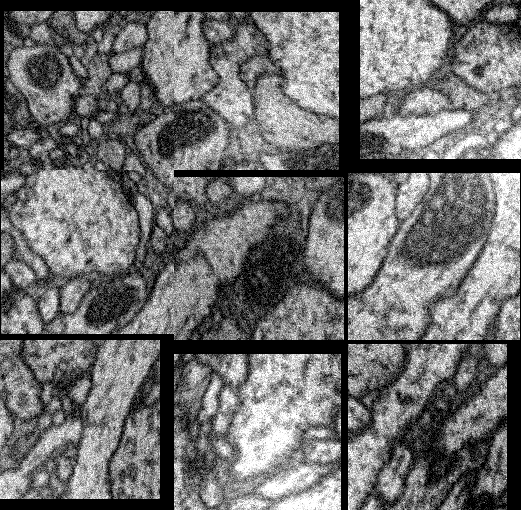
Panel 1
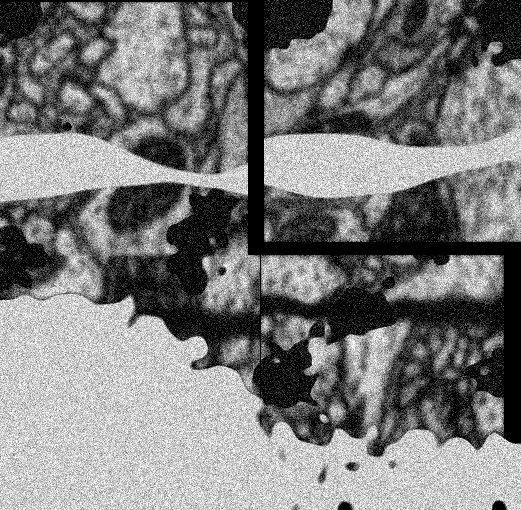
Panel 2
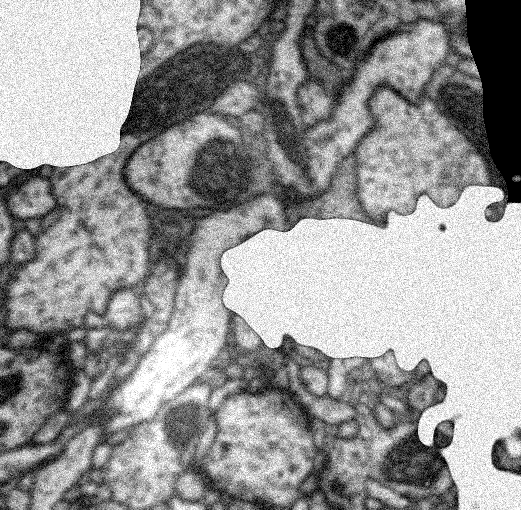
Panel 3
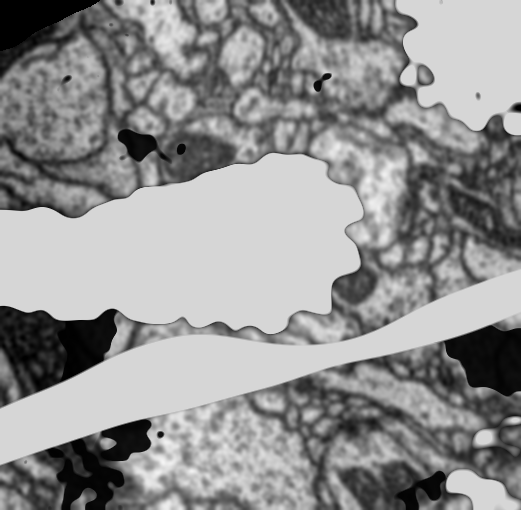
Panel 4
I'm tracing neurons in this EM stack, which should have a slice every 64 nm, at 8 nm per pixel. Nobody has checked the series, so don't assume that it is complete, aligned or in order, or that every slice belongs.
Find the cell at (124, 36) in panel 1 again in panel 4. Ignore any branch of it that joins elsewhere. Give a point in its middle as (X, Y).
(268, 14)

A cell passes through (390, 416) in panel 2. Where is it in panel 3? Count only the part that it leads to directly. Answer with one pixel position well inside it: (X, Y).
(52, 426)

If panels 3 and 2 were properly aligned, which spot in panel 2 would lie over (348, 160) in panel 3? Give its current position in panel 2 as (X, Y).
(321, 86)

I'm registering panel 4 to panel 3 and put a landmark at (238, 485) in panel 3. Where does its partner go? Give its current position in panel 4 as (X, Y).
(403, 207)

